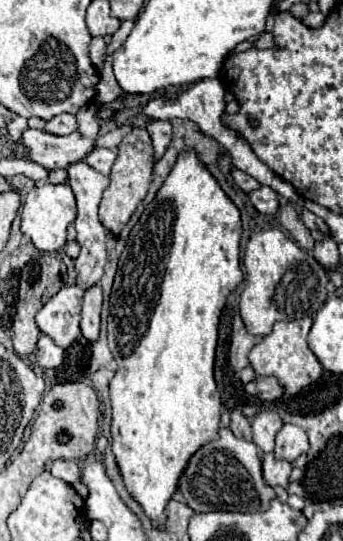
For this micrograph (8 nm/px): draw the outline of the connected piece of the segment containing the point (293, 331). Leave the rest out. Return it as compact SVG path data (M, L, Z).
M302 318L302 320L292 320L292 322L278 322L274 324L272 332L250 350L250 366L258 376L274 376L278 384L286 390L286 394L298 394L302 388L310 386L322 376L322 364L314 356L314 352L308 348L306 336L310 332L312 320Z

